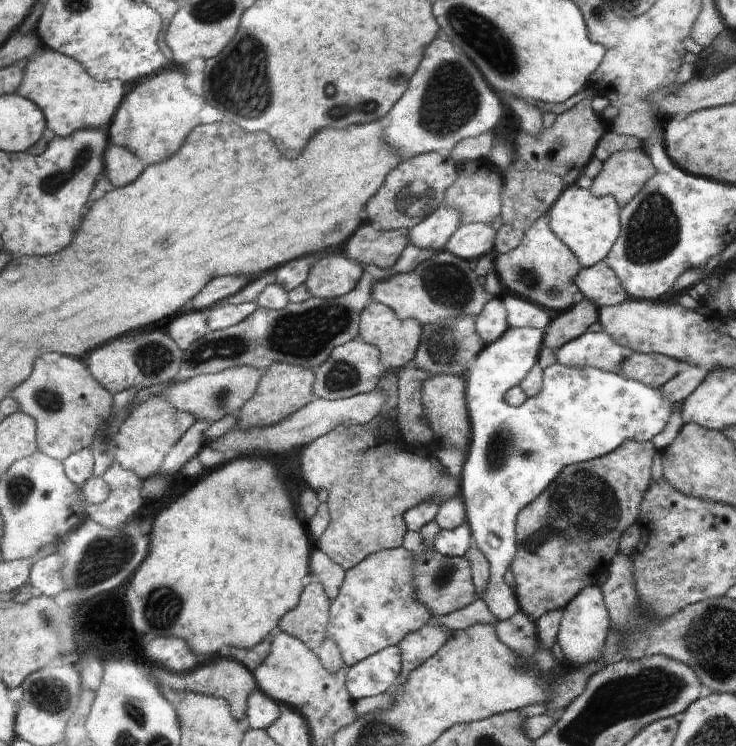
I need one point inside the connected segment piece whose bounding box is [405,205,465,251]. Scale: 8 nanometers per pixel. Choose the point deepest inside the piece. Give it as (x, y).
(431, 234)

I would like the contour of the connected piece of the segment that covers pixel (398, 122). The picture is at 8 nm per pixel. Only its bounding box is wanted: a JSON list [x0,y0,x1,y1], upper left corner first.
[382,38,500,159]

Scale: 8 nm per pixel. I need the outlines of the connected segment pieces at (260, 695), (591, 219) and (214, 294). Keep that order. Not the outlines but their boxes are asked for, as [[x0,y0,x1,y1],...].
[[243,690,280,730],[548,187,620,268],[182,276,253,313]]

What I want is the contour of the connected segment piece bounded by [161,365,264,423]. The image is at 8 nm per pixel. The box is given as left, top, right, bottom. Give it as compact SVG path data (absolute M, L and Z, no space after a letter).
M246 365L233 366L216 374L202 374L184 382L176 382L170 388L166 388L161 396L166 396L170 402L174 402L178 410L196 414L198 421L208 420L214 423L224 416L238 414L242 406L254 396L263 371Z

